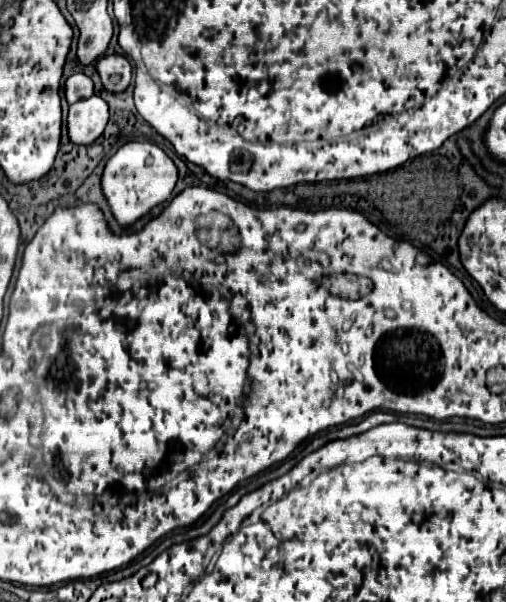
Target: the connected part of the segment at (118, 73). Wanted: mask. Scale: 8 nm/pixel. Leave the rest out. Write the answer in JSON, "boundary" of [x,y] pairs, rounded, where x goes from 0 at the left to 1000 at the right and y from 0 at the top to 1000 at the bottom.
{"boundary":[[[208,90],[188,103],[192,123],[211,153],[243,153],[259,136],[259,106],[239,90]]]}

